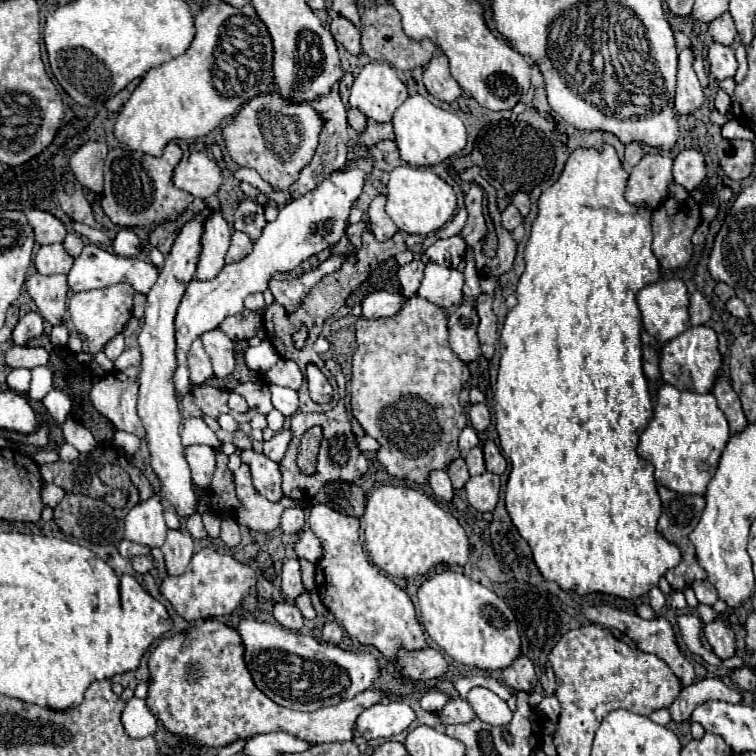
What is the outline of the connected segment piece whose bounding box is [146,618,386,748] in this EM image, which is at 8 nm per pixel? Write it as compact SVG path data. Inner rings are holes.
M208 618L202 624L190 626L186 632L164 638L148 658L148 710L168 732L192 738L200 746L208 748L222 748L234 740L246 740L268 732L288 732L308 744L324 744L352 740L354 718L386 696L382 690L364 690L352 700L342 700L336 706L314 712L284 708L256 688L244 662L242 648L244 644L240 634L216 618Z

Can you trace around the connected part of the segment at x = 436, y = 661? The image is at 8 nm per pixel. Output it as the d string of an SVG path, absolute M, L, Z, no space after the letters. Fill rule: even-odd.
M424 648L424 650L414 650L414 652L398 650L396 666L400 674L414 680L438 678L448 670L446 658L434 648Z

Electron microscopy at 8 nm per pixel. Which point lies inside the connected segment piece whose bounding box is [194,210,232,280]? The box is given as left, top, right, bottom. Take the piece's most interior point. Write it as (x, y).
(216, 238)

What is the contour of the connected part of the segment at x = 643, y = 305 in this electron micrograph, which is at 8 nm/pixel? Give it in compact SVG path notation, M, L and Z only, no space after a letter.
M658 280L642 288L636 300L644 330L662 344L690 326L688 292L682 280Z

